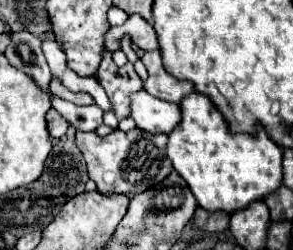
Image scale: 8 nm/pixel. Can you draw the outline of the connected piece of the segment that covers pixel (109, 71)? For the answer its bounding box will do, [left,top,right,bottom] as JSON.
[95,49,143,119]

